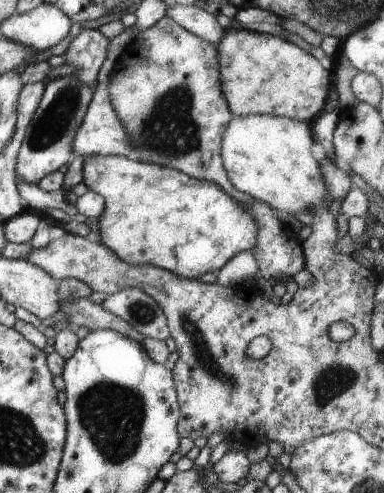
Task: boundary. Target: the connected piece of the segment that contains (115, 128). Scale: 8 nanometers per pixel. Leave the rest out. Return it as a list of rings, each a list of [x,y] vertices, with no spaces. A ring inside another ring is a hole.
[[[125,27],[124,30],[108,40],[107,43],[107,53],[99,71],[97,71],[97,85],[94,87],[94,92],[87,105],[87,111],[75,131],[75,137],[71,141],[71,151],[73,151],[73,156],[75,155],[120,155],[125,156],[127,159],[135,160],[135,147],[131,147],[131,139],[127,139],[125,131],[123,131],[123,125],[119,123],[111,103],[109,103],[109,95],[107,89],[108,74],[112,70],[114,63],[117,61],[121,51],[123,51],[126,44],[129,44],[136,36],[137,31],[133,31],[131,27]]]

